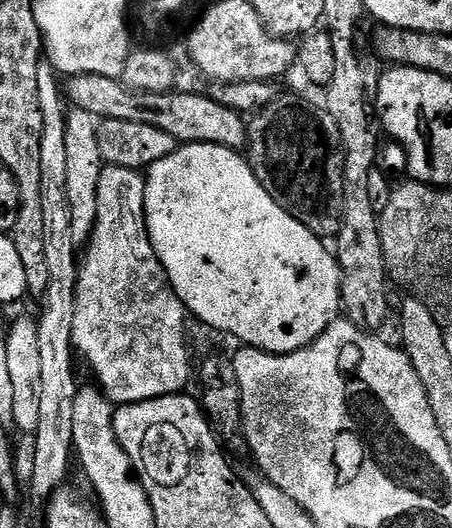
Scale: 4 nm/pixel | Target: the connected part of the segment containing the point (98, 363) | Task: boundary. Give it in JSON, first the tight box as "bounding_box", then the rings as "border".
{"bounding_box":[73,165,189,406],"border":[[[114,165],[102,168],[99,175],[99,215],[95,219],[95,227],[83,249],[77,271],[77,298],[75,299],[75,327],[73,328],[73,347],[83,360],[89,364],[94,373],[96,384],[102,393],[113,402],[114,406],[130,405],[156,397],[166,397],[172,393],[180,393],[189,381],[189,337],[185,334],[185,304],[175,295],[169,282],[163,263],[159,263],[159,255],[155,255],[155,247],[149,238],[149,228],[145,218],[145,173],[140,169],[124,169]]]}

